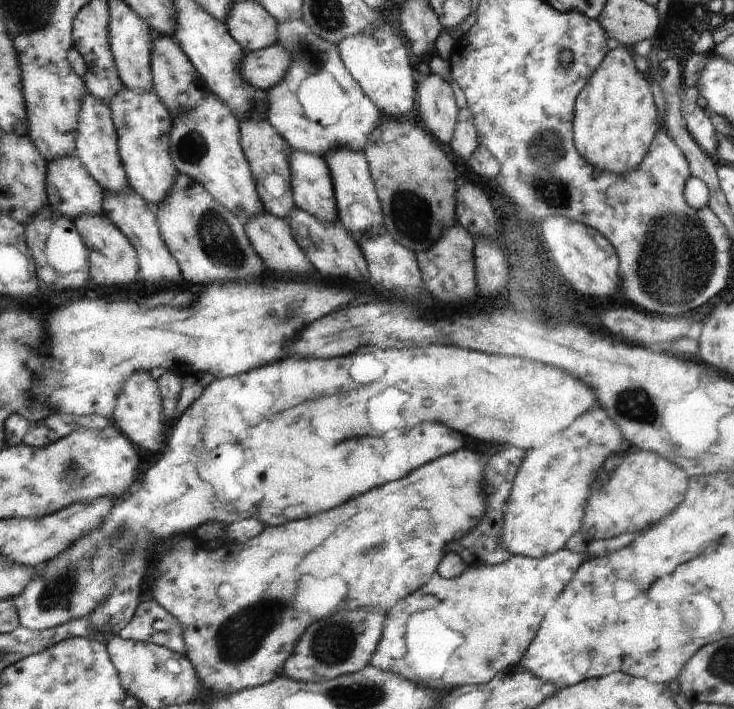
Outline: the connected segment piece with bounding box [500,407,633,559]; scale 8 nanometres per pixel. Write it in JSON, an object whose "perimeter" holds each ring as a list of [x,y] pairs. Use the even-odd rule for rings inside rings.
{"perimeter":[[[602,407],[590,409],[588,414],[583,414],[577,420],[574,426],[570,426],[570,430],[564,429],[553,436],[546,446],[525,450],[524,460],[513,478],[513,485],[507,500],[508,512],[503,514],[501,530],[500,546],[512,555],[539,559],[566,548],[569,538],[580,533],[584,528],[585,510],[588,509],[593,484],[603,468],[604,461],[614,453],[625,454],[633,449],[617,423]]]}

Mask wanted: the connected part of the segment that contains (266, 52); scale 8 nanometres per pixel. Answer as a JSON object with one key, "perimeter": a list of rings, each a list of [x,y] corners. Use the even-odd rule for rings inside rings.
{"perimeter":[[[280,44],[245,53],[240,76],[250,86],[267,91],[278,85],[290,69],[291,54]]]}

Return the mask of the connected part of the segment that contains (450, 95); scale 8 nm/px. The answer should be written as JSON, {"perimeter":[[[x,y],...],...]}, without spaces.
{"perimeter":[[[436,73],[420,76],[417,88],[420,121],[436,140],[448,146],[456,130],[458,105],[453,87]]]}

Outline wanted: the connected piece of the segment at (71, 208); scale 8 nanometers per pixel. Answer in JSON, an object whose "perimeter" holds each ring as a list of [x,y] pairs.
{"perimeter":[[[79,156],[64,157],[49,163],[49,197],[54,208],[73,220],[104,211],[106,188],[88,170]]]}

